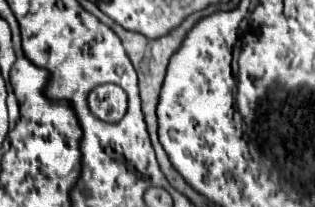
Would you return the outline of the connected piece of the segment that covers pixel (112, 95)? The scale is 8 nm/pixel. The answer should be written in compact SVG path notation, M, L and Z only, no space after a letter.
M99 85L89 93L91 113L107 123L117 123L127 113L127 95L119 85Z

